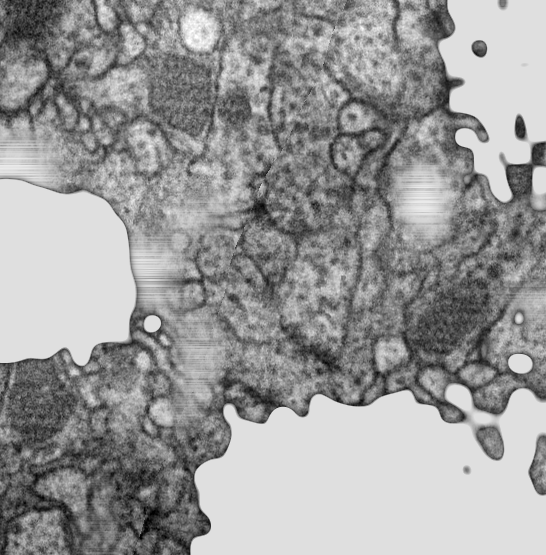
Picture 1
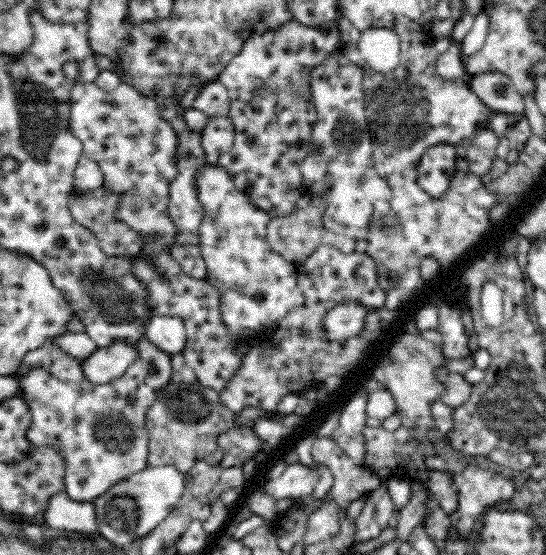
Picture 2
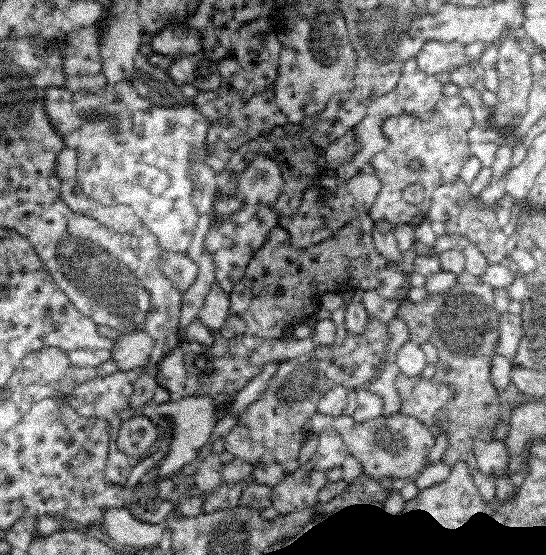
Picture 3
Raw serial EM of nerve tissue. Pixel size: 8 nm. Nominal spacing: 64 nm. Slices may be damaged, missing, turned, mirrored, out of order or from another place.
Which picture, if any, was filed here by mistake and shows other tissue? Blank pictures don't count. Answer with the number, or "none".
none

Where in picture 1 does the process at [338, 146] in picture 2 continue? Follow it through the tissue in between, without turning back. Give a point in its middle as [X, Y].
[240, 146]

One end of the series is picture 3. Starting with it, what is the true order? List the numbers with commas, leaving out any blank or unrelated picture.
3, 1, 2

